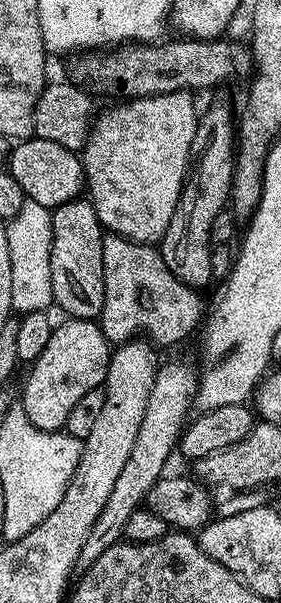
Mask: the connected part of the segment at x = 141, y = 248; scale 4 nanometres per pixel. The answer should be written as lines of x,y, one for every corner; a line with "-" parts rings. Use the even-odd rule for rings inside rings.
116,234
104,235
103,241
107,243
107,277
103,279
105,292
111,292
111,288
119,288
119,292
123,292
123,288
135,288
135,284
139,284
139,288
148,288
152,292
157,307
163,308
163,312
171,308
171,312
175,312
175,316
187,324
190,333
194,333
204,323
203,300
199,297
202,295
171,273
158,247

